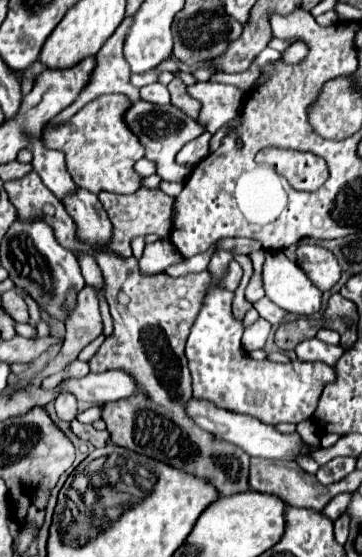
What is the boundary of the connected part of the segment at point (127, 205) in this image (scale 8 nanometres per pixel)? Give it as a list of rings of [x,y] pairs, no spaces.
[[[140,187],[132,195],[116,195],[116,193],[102,191],[98,194],[98,198],[104,205],[104,209],[108,213],[108,219],[112,223],[112,237],[100,251],[110,251],[110,253],[120,255],[120,257],[130,257],[132,255],[132,249],[130,249],[130,239],[132,237],[150,235],[150,233],[166,237],[170,233],[170,227],[172,227],[170,215],[172,215],[174,199],[170,195],[166,195],[164,191],[160,191],[160,189]]]

